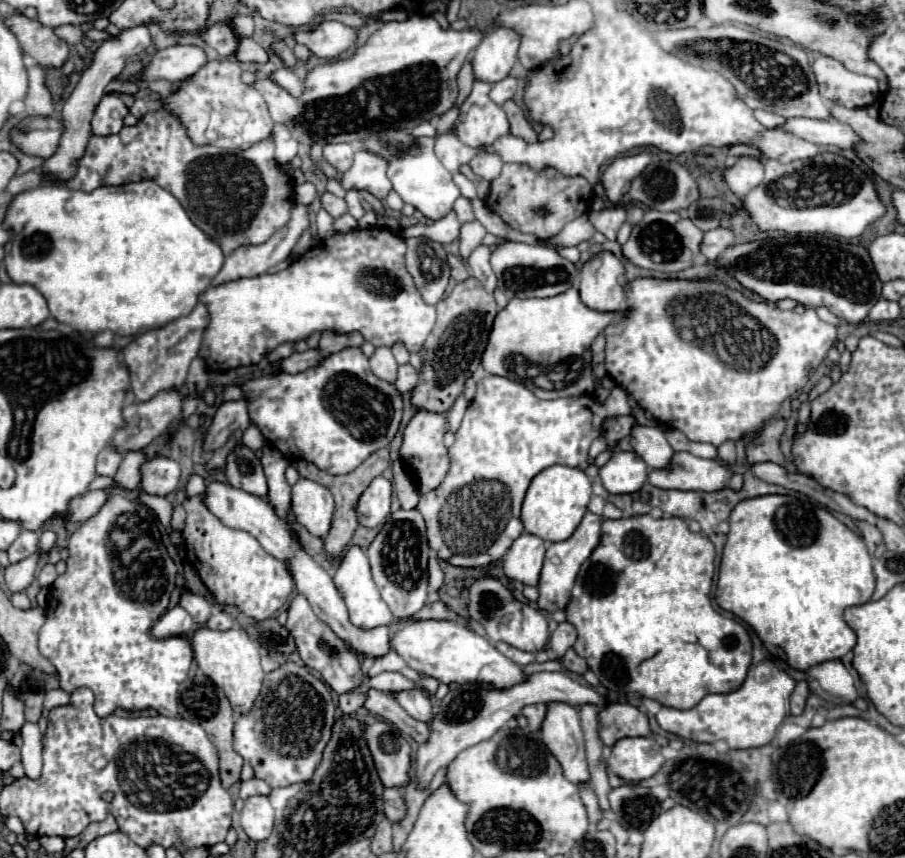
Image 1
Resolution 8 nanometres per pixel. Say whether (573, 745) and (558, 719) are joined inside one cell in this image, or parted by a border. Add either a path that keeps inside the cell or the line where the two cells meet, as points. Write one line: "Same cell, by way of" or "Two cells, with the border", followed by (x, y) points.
Same cell, by way of (562, 733)

